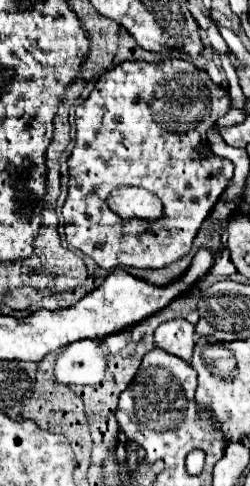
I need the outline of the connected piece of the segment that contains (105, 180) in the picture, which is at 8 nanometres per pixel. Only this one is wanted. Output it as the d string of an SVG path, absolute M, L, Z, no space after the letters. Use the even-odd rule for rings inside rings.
M168 59L158 65L144 61L124 61L98 79L90 97L76 107L76 145L68 158L70 183L68 199L62 209L66 241L92 257L102 269L116 269L120 265L156 269L184 257L190 251L192 239L196 237L200 225L206 221L232 179L232 161L216 155L196 157L196 153L206 145L206 131L216 125L228 107L228 93L214 85L204 69L198 69L192 61L186 59ZM160 121L190 121L190 131L182 133L168 129ZM124 185L152 191L164 205L160 221L118 217L108 207L108 197L114 189Z

